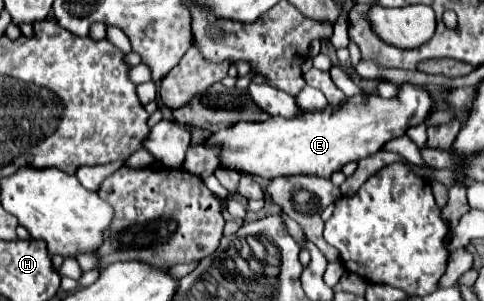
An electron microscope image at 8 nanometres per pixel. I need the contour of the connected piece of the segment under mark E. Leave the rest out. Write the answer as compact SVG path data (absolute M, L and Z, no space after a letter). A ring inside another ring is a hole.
M403 83L399 85L399 91L393 99L383 99L381 95L353 95L341 101L339 105L329 103L325 109L313 109L303 111L303 115L297 115L293 119L283 117L271 117L263 123L247 123L241 121L229 129L223 129L207 139L211 145L221 145L221 165L223 167L235 167L235 171L245 171L251 175L259 175L263 179L275 179L285 175L319 175L323 179L329 179L333 171L339 171L349 161L361 161L373 153L377 153L387 141L405 135L409 127L417 127L425 123L425 119L435 111L435 99L431 93L419 85Z

